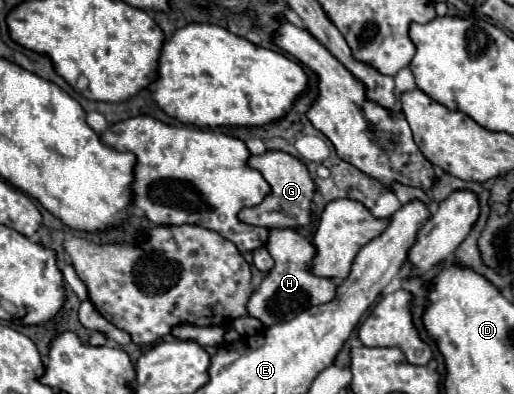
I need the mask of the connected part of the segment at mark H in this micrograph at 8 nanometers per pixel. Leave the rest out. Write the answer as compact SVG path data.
M271 230L267 240L267 250L275 260L273 270L263 278L261 288L255 290L249 298L249 314L259 318L263 326L273 326L279 322L287 322L301 314L303 310L319 304L327 304L335 298L337 284L333 278L321 278L311 272L311 262L315 258L315 246L311 240L301 236L297 230Z

